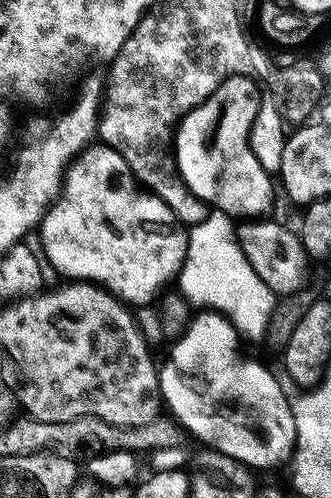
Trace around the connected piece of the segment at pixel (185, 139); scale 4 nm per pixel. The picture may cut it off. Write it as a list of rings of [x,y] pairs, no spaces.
[[[230,77],[227,78],[223,84],[211,94],[208,99],[205,100],[200,106],[196,106],[189,112],[185,118],[178,123],[177,129],[174,133],[174,139],[172,141],[172,155],[176,161],[176,176],[186,186],[186,190],[193,194],[197,200],[201,200],[203,204],[209,206],[211,209],[225,212],[227,216],[231,218],[262,218],[267,215],[266,212],[274,204],[274,188],[276,192],[276,184],[272,181],[271,173],[264,170],[264,166],[260,166],[260,162],[256,158],[256,154],[252,154],[252,146],[250,145],[250,128],[254,125],[254,119],[256,114],[260,110],[264,99],[264,93],[258,89],[260,86],[259,81],[252,77]]]

